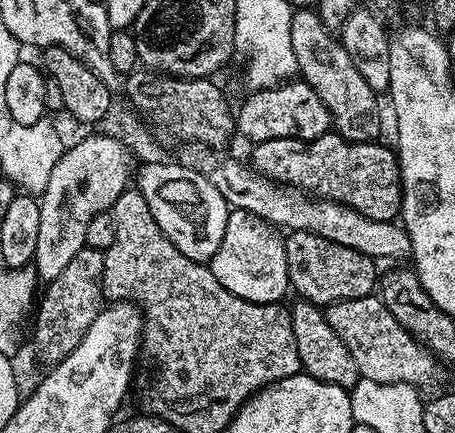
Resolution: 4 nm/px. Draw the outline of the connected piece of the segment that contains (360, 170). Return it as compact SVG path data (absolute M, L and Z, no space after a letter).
M329 131L312 141L269 139L260 141L249 156L250 164L262 175L292 189L348 205L369 219L395 221L403 198L399 159L394 148L375 141L353 142Z

